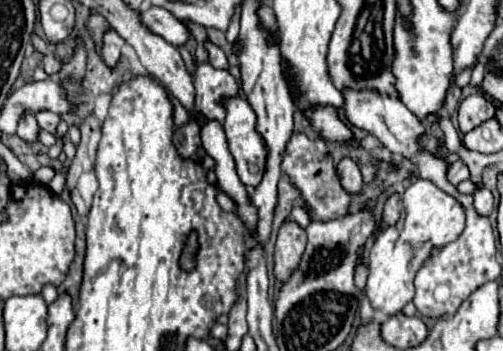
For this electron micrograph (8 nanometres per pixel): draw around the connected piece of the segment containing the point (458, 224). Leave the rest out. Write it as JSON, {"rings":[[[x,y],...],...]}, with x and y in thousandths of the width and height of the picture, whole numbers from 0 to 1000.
{"rings":[[[831,504],[799,556],[795,630],[763,652],[736,709],[728,840],[740,875],[767,897],[787,897],[807,863],[815,863],[823,852],[823,783],[843,744],[843,721],[855,726],[863,704],[907,687],[922,658],[922,624],[922,590],[899,556],[871,538],[859,516]]]}

